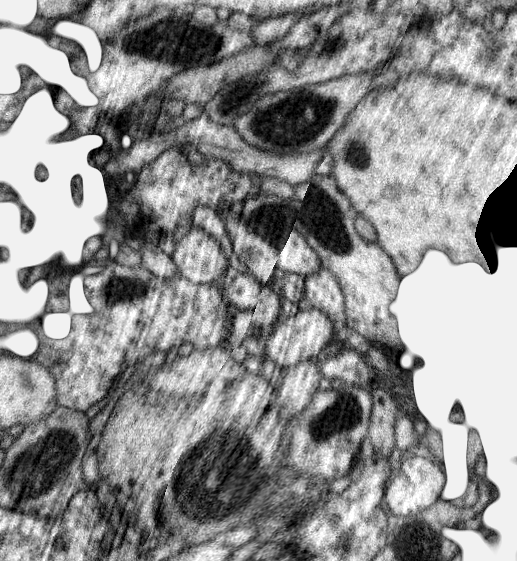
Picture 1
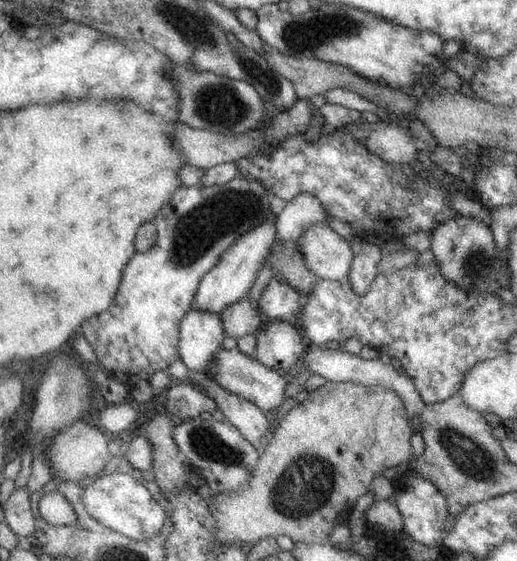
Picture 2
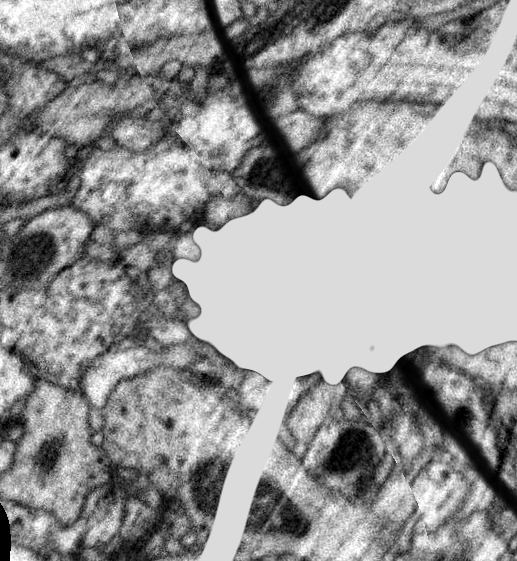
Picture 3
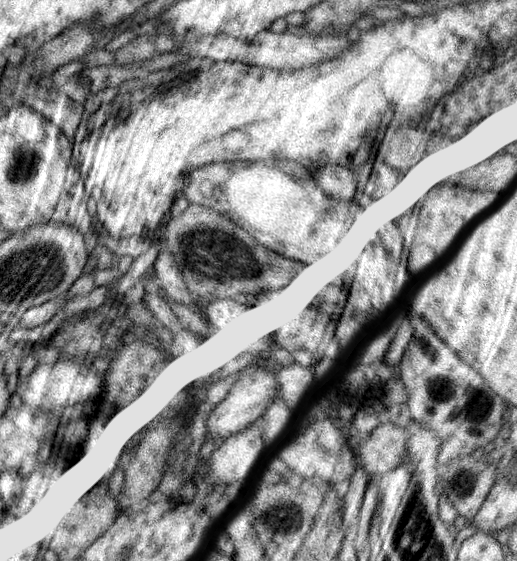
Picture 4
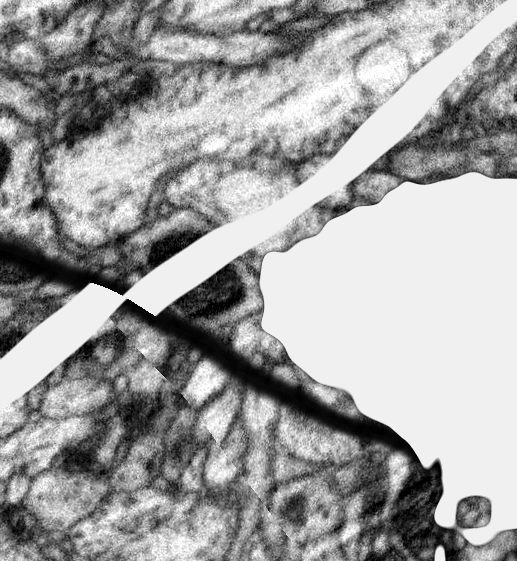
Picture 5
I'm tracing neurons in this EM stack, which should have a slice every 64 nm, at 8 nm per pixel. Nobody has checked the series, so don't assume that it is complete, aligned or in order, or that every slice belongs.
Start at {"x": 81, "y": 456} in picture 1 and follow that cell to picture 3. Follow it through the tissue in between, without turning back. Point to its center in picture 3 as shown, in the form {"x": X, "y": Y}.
{"x": 56, "y": 467}

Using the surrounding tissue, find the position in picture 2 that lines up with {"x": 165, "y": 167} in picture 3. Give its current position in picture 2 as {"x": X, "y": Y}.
{"x": 368, "y": 174}

